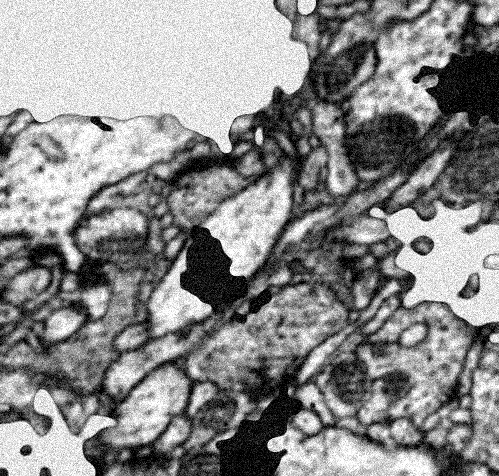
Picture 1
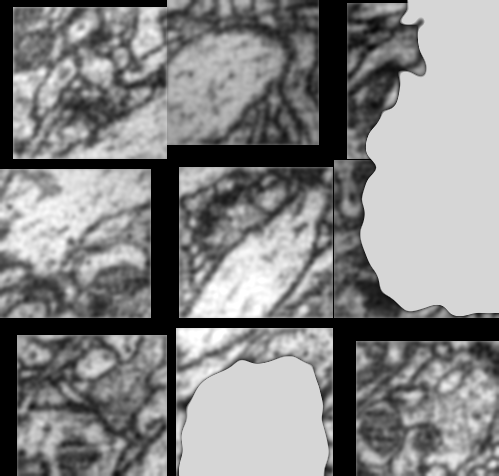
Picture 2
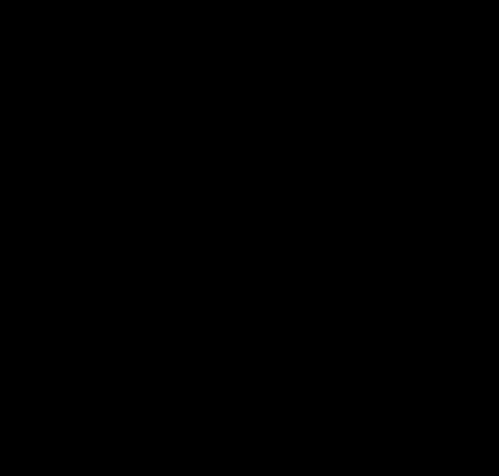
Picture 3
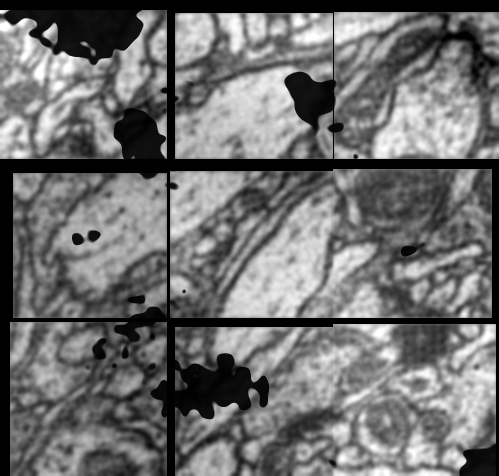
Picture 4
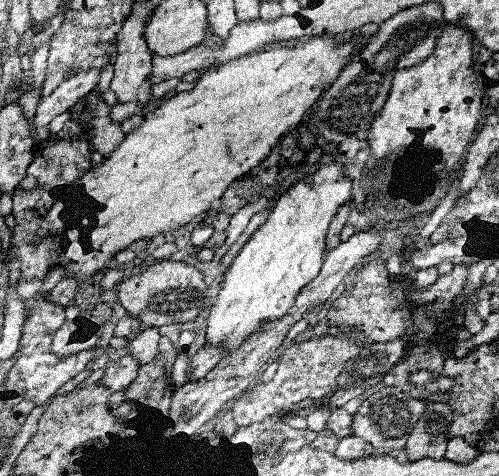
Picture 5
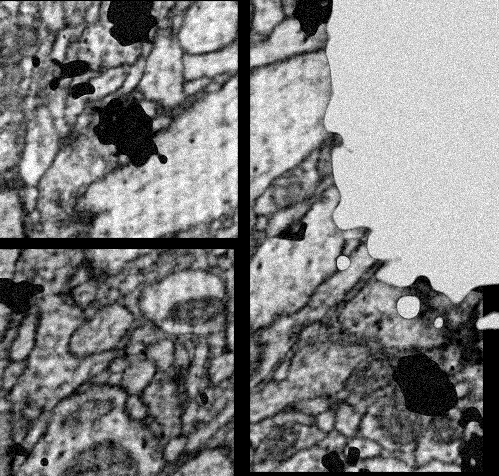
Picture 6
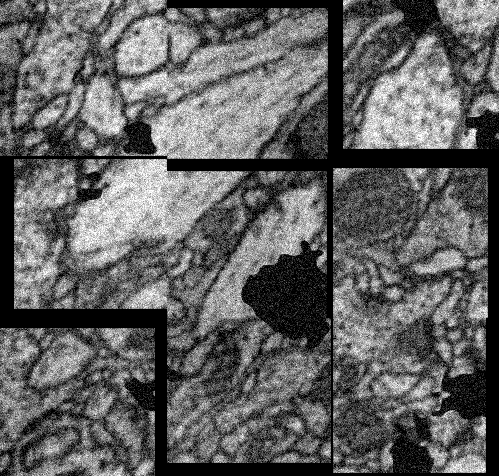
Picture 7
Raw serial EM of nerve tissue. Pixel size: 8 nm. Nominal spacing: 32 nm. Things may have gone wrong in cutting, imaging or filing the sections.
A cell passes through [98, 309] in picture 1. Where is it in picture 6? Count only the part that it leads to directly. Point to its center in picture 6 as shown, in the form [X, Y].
[162, 352]

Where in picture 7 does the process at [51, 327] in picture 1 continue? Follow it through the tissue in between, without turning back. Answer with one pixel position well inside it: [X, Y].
[98, 407]

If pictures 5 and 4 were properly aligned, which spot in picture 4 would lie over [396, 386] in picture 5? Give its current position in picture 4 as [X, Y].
[392, 392]

